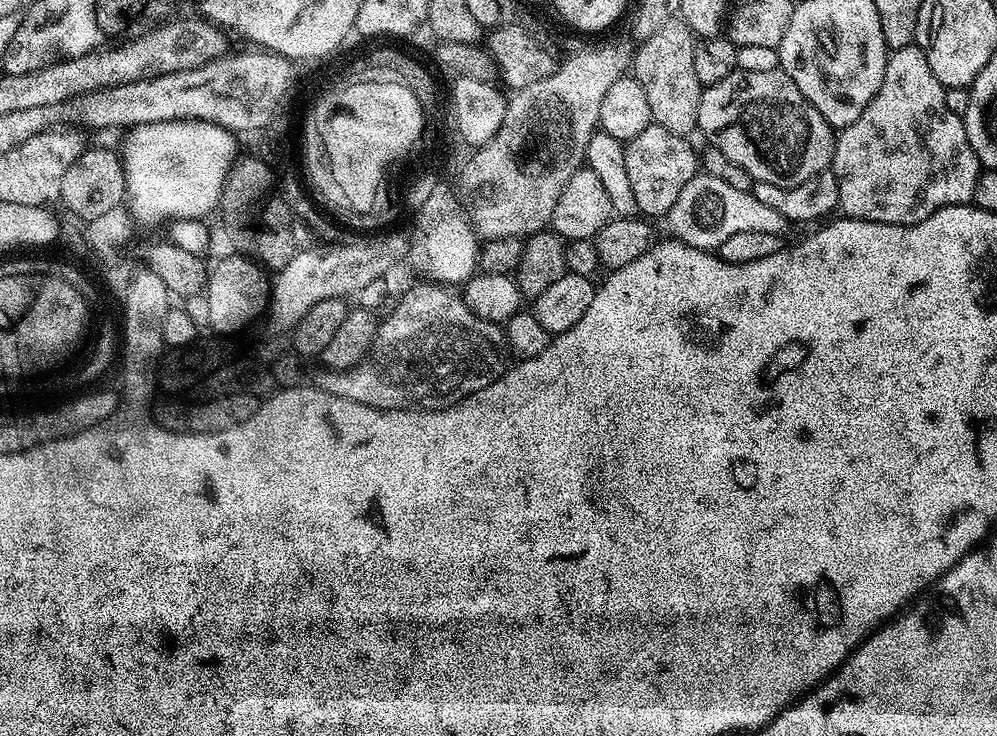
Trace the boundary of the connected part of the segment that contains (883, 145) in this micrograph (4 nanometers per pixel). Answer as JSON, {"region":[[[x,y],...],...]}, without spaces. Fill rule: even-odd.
{"region":[[[915,43],[897,48],[889,55],[878,94],[870,98],[866,110],[850,126],[839,129],[830,170],[838,182],[839,211],[849,220],[917,224],[939,208],[973,203],[981,162],[974,154],[974,146],[970,146],[970,138],[966,138],[964,118],[946,106],[946,89],[934,78],[926,54]]]}

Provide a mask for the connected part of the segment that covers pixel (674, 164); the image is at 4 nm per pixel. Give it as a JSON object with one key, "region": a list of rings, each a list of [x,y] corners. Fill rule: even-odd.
{"region":[[[651,124],[634,139],[624,144],[626,154],[626,174],[630,178],[630,190],[636,203],[636,212],[645,217],[667,217],[668,211],[678,202],[678,194],[686,187],[686,182],[698,174],[698,152],[690,147],[685,137],[670,134],[662,126]]]}

